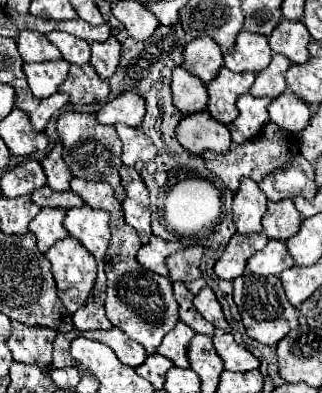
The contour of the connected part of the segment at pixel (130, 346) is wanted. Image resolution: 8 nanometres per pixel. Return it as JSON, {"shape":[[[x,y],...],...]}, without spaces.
{"shape":[[[117,328],[93,330],[93,332],[91,332],[91,330],[89,330],[89,332],[77,332],[77,330],[73,330],[73,332],[63,334],[63,336],[65,336],[67,342],[71,342],[71,340],[77,338],[79,334],[83,334],[83,336],[87,336],[87,338],[93,338],[93,340],[97,340],[97,342],[103,342],[103,344],[111,346],[111,350],[117,354],[117,358],[123,360],[123,364],[127,364],[127,366],[131,366],[131,368],[137,368],[137,366],[143,364],[145,358],[147,358],[147,352],[145,352],[137,342],[129,340],[129,338],[123,334],[123,330],[117,330]]]}

